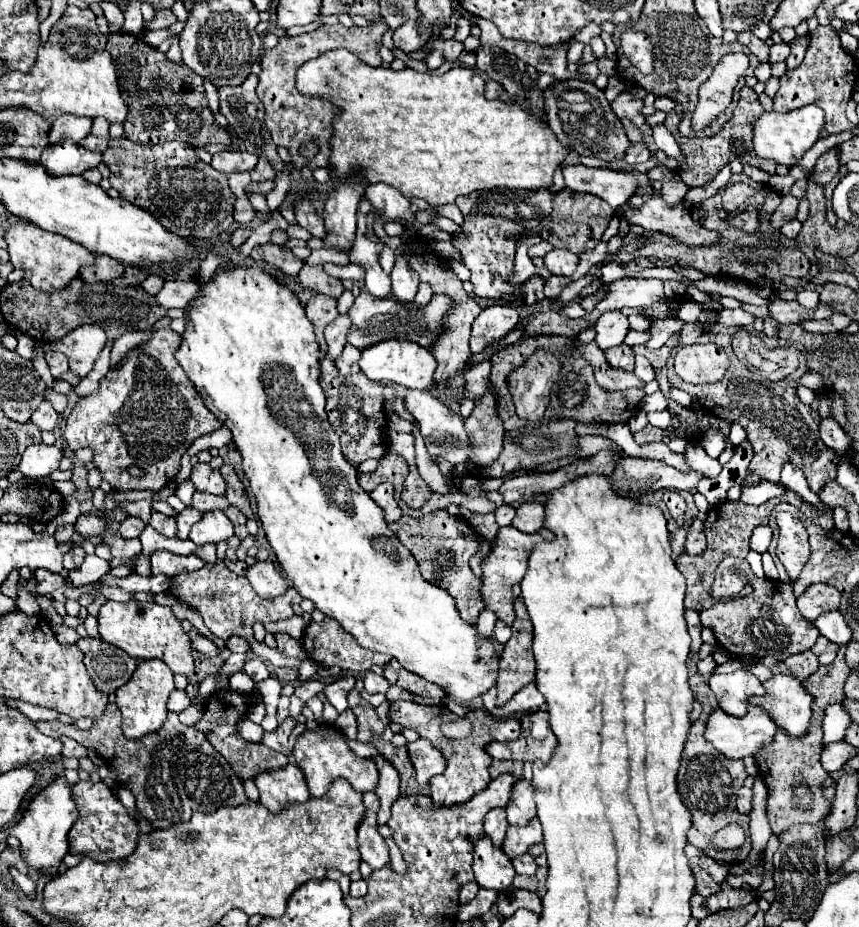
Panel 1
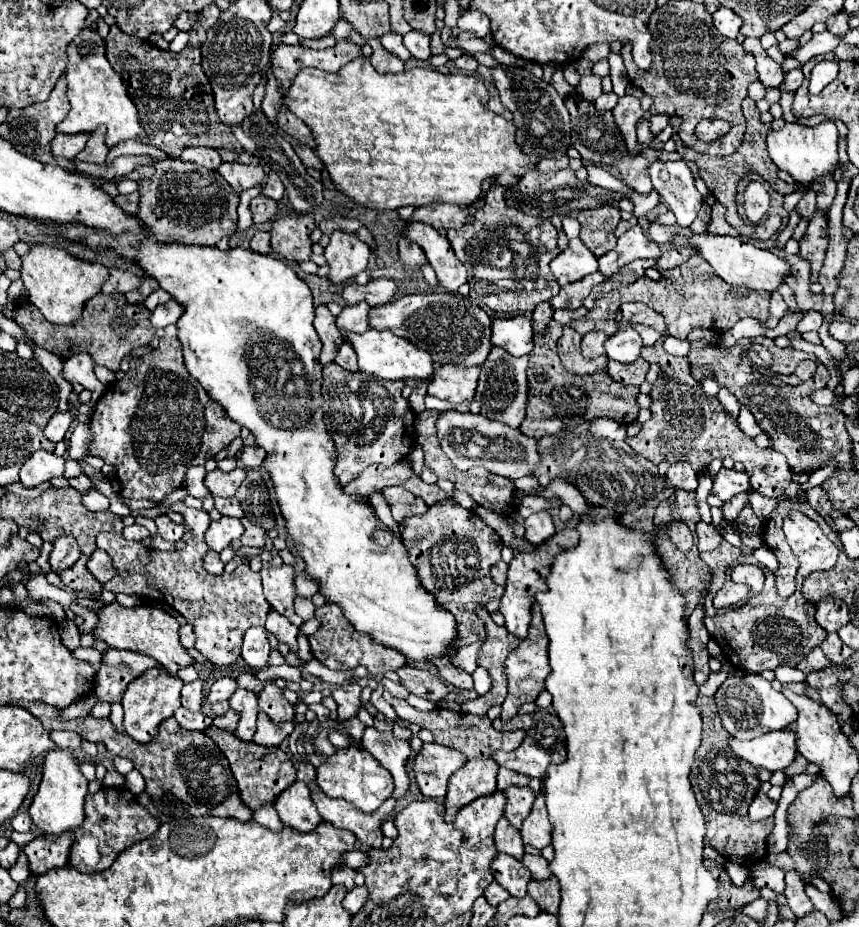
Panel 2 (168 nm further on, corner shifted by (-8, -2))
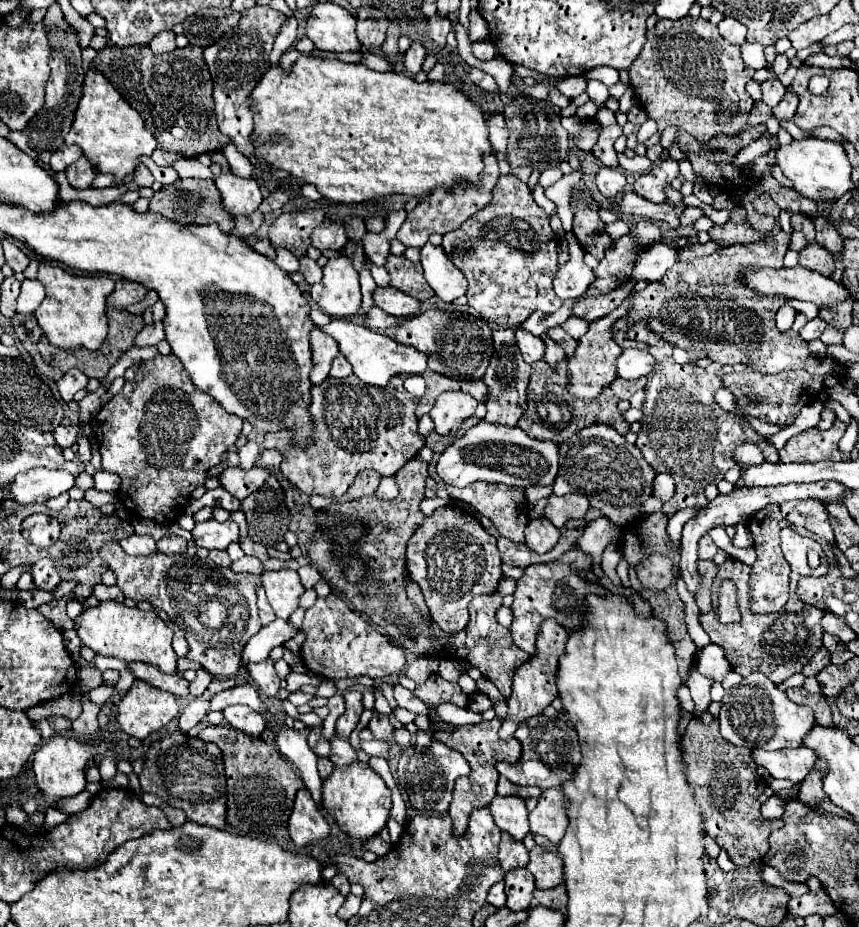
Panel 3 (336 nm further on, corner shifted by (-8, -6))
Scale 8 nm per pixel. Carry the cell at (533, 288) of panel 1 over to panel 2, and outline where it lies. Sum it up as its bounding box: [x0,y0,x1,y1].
[533,302,553,332]

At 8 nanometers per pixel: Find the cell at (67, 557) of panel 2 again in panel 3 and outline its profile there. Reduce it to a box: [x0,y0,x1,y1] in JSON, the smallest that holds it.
[31,558,61,590]

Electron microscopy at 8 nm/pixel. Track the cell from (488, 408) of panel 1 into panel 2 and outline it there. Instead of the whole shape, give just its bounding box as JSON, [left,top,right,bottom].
[475,348,527,430]

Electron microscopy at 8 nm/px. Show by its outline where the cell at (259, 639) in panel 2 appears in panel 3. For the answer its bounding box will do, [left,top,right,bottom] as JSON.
[243,618,299,664]

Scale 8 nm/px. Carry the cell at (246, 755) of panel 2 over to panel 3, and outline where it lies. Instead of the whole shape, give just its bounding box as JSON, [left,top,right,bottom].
[199,724,303,850]

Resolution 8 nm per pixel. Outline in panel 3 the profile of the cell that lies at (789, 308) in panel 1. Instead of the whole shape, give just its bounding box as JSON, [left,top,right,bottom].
[799,318,825,342]

